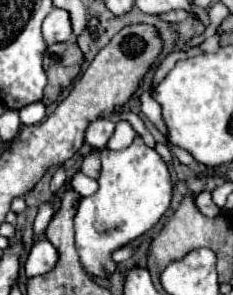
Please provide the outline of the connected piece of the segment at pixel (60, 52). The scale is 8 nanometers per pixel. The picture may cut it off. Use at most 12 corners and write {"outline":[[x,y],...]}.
{"outline":[[78,43],[46,49],[48,85],[44,103],[52,105],[74,81],[84,63]]}

